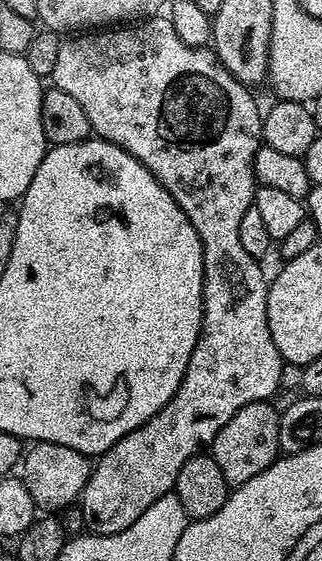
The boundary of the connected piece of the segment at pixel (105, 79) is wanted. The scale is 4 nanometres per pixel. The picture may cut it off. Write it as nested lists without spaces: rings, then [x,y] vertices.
[[[145,18],[140,22],[130,23],[128,26],[117,26],[112,30],[89,30],[84,34],[73,34],[62,39],[59,46],[59,58],[55,61],[55,70],[51,80],[55,87],[59,90],[67,90],[67,94],[71,94],[71,98],[75,98],[75,102],[79,102],[79,106],[83,106],[83,110],[89,119],[90,129],[100,139],[109,140],[111,143],[119,145],[123,150],[127,150],[164,186],[171,194],[171,198],[181,207],[183,214],[187,214],[191,226],[195,226],[203,246],[205,281],[203,282],[201,336],[195,342],[195,350],[187,362],[183,382],[179,386],[179,390],[175,390],[175,394],[167,402],[167,406],[163,406],[163,410],[159,410],[159,414],[155,414],[143,426],[139,426],[128,432],[123,438],[119,438],[119,442],[115,442],[115,446],[111,446],[106,452],[102,452],[100,456],[96,457],[85,483],[85,489],[81,492],[79,505],[85,520],[85,528],[90,533],[99,536],[110,536],[116,532],[127,530],[127,526],[131,526],[131,522],[135,522],[135,518],[139,518],[139,514],[143,514],[143,510],[147,510],[147,506],[151,506],[151,502],[155,502],[161,496],[170,495],[174,491],[183,462],[187,462],[202,450],[208,449],[212,445],[215,434],[219,434],[219,430],[223,430],[223,426],[227,426],[227,422],[231,422],[231,418],[235,418],[235,414],[239,410],[243,410],[243,406],[260,400],[268,401],[273,398],[269,396],[275,395],[277,388],[282,387],[283,361],[275,346],[275,338],[271,338],[271,326],[267,326],[267,294],[269,293],[267,276],[265,280],[264,270],[257,265],[260,264],[258,257],[247,254],[247,250],[243,250],[243,245],[239,242],[239,221],[242,220],[243,214],[247,214],[247,210],[254,207],[255,204],[253,159],[263,146],[261,138],[263,112],[262,109],[257,109],[257,100],[249,93],[252,92],[250,85],[240,84],[226,68],[222,68],[216,55],[208,47],[192,48],[187,46],[187,42],[183,42],[183,38],[179,38],[179,34],[175,34],[175,26],[167,18]]]

